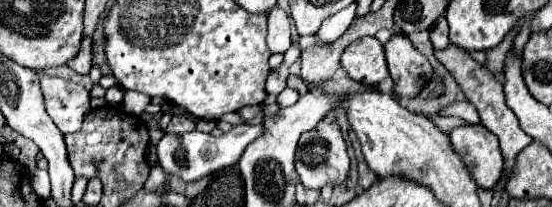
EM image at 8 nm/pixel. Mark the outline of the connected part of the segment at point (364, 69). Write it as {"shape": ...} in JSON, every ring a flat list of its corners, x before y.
{"shape":[[373,36,351,42,341,56,341,66,353,80,365,86,379,84,389,76,383,44]]}

